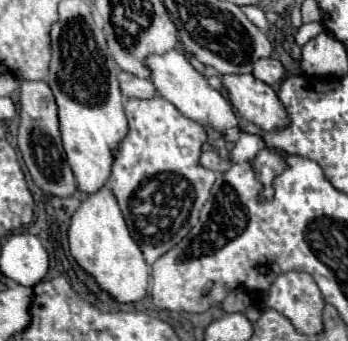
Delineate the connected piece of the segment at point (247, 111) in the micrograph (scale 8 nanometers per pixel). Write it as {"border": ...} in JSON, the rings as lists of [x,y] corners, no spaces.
{"border":[[[224,74],[222,84],[228,90],[228,100],[240,112],[242,122],[252,122],[262,130],[288,124],[288,114],[272,86],[256,80],[252,74]]]}

